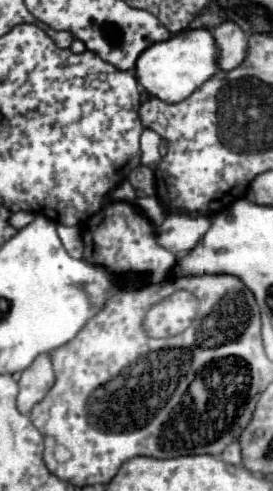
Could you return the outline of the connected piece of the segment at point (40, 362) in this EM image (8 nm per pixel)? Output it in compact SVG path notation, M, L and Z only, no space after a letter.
M42 354L38 356L20 376L18 380L18 410L22 414L28 414L34 404L38 404L46 392L50 392L50 388L54 386L54 368L52 368L52 360L50 354Z

